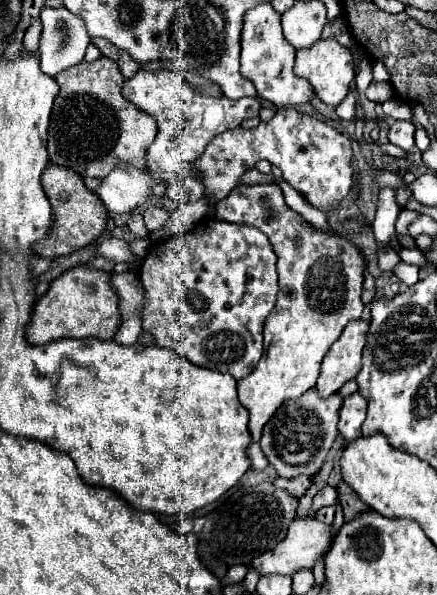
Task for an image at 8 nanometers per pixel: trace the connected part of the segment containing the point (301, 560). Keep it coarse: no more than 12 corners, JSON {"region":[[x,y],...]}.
{"region":[[296,518],[258,556],[260,576],[312,570],[332,546],[332,524]]}

